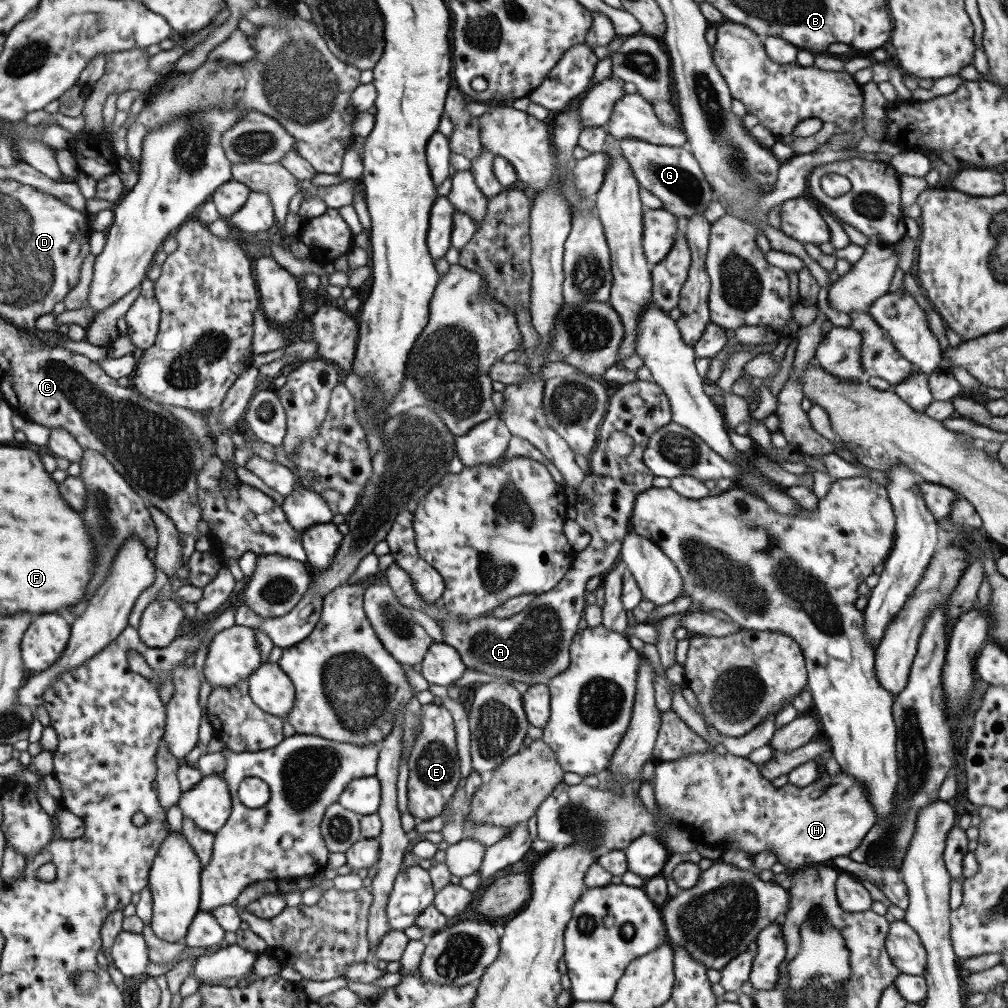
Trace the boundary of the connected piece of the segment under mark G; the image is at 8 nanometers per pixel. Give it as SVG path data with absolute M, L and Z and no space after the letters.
M625 138L619 148L627 165L631 166L637 184L661 200L662 210L677 220L687 220L696 215L703 216L714 196L696 159L686 146L658 146L638 139Z

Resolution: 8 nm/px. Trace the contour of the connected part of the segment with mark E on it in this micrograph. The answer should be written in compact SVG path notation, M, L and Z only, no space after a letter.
M420 706L421 730L406 758L408 777L406 784L407 808L413 818L431 820L441 815L445 802L452 796L459 782L459 759L455 748L455 731L451 715L443 706Z

